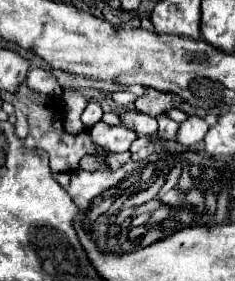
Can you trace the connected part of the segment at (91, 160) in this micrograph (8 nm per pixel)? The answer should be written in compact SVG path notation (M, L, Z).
M86 155L86 157L82 157L80 159L80 165L78 165L80 169L84 169L84 171L96 171L96 169L108 169L106 165L104 165L104 161L100 159L100 157L96 157L96 155Z

